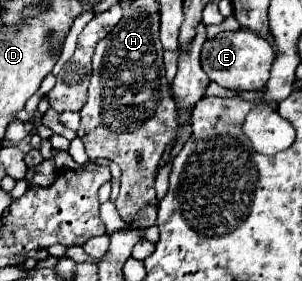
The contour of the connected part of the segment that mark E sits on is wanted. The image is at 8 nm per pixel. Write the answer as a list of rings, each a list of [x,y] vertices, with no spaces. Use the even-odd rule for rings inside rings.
[[[239,29],[235,33],[219,33],[213,39],[207,39],[201,51],[201,67],[211,81],[225,89],[235,91],[261,91],[269,79],[269,69],[275,61],[275,51],[271,45],[255,35],[253,31]]]

